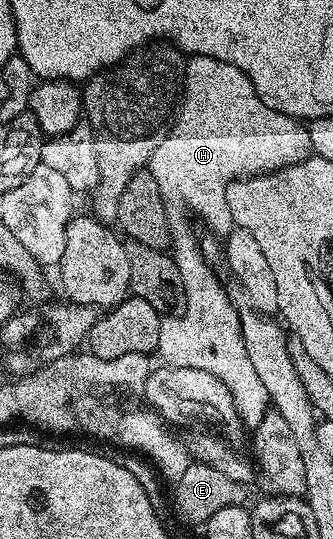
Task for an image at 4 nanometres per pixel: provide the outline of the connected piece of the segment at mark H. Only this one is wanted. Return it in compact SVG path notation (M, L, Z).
M190 57L185 63L185 93L181 99L181 104L177 112L176 119L169 134L163 140L163 144L159 144L159 148L155 148L155 152L151 156L147 169L155 176L155 184L159 184L159 192L163 192L163 200L165 206L169 210L169 225L173 227L173 240L171 243L171 257L174 264L179 268L179 276L183 276L183 292L187 296L187 308L178 318L162 317L161 327L159 328L159 344L156 353L161 354L160 361L166 366L174 366L175 368L199 368L203 372L211 372L216 374L217 378L223 382L231 392L233 397L233 405L237 408L240 421L247 424L246 427L252 428L259 424L259 420L263 420L263 416L270 409L271 401L267 388L263 386L263 380L259 380L259 376L255 372L254 365L251 364L251 356L247 354L247 348L243 342L243 332L241 331L241 316L238 307L233 307L233 302L229 299L229 294L225 291L225 286L219 279L213 275L214 267L208 258L205 257L202 247L197 247L197 238L193 235L193 230L189 227L189 222L181 213L184 210L190 210L197 218L202 218L207 225L213 230L222 230L222 232L230 229L233 217L227 208L227 188L231 183L243 179L253 178L255 175L269 173L271 171L281 170L283 167L289 167L291 164L301 162L304 158L310 157L311 147L309 144L309 131L296 118L289 118L286 114L280 114L275 109L270 108L265 101L262 100L258 93L255 92L253 81L246 76L238 66L227 64L226 61L215 60L214 58Z

